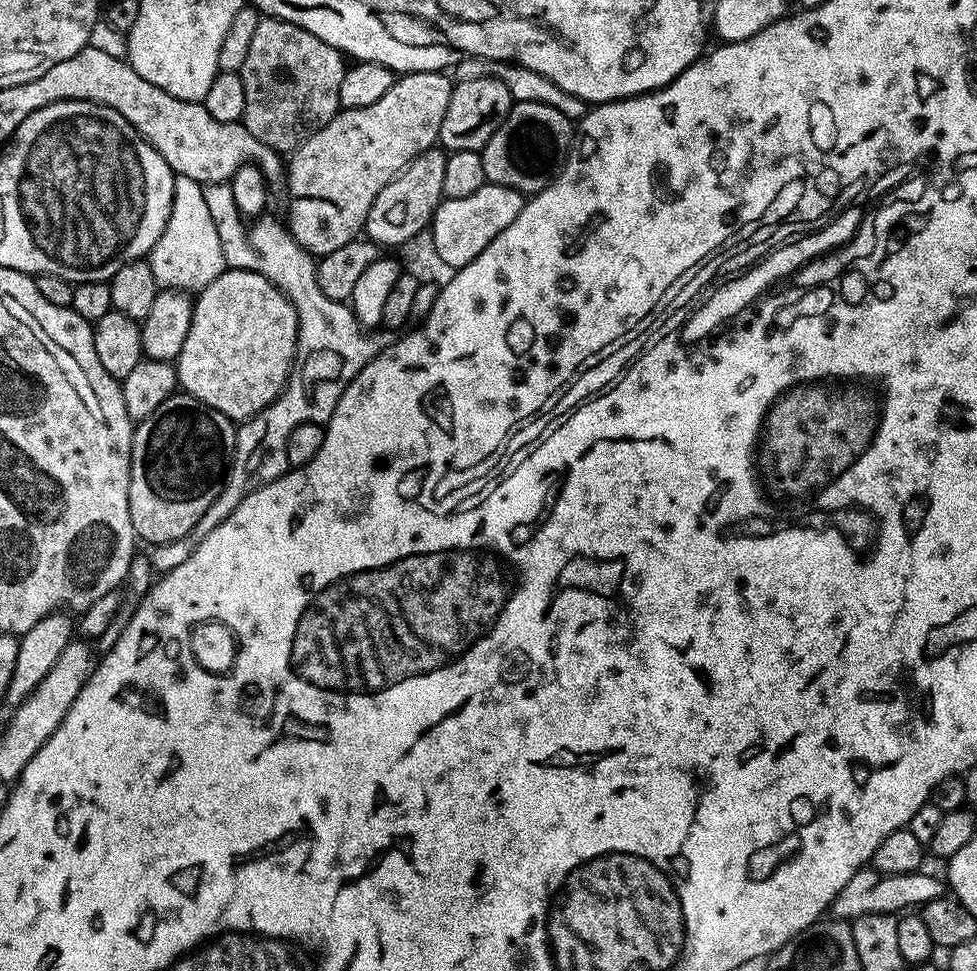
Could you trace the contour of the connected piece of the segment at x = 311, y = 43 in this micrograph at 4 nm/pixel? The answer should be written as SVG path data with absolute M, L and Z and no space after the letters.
M260 19L258 30L254 30L254 38L246 54L246 62L242 62L239 71L242 87L246 90L246 110L242 121L246 130L250 130L250 134L254 134L258 142L270 146L276 152L295 152L302 141L322 130L322 126L326 126L326 122L333 120L336 113L341 111L340 91L345 71L345 57L334 46L322 42L322 38L310 34L310 30L294 26L285 20Z

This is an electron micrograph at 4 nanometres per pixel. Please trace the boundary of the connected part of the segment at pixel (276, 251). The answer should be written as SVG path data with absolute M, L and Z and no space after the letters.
M231 183L205 184L206 207L210 209L210 218L214 218L214 226L218 229L218 238L222 242L222 254L228 268L250 270L262 274L269 280L294 306L298 318L298 342L296 357L292 363L292 372L283 392L275 402L266 406L250 419L243 421L236 430L236 449L232 455L222 490L214 502L206 509L206 514L194 522L194 530L174 542L155 545L150 557L153 569L163 574L174 570L174 566L182 566L186 558L200 545L202 538L214 530L255 488L262 487L279 478L288 471L290 465L286 458L286 442L290 438L290 430L302 422L314 422L327 425L334 414L334 406L338 406L338 398L350 386L350 382L372 361L377 354L394 346L398 339L392 330L368 330L360 327L356 315L345 301L326 298L318 286L316 266L317 257L307 252L288 231L271 214L255 217L247 228L246 217L234 203Z

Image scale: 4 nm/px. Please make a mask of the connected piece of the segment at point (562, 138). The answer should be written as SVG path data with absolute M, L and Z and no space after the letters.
M515 101L498 130L494 130L490 142L479 151L487 183L510 186L525 194L540 192L563 170L573 135L573 121L554 110L554 106Z

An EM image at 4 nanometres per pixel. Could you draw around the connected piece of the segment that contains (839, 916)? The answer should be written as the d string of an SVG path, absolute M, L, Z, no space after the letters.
M861 868L846 886L834 898L830 912L837 920L853 921L866 914L900 914L905 910L919 909L926 902L934 902L934 898L945 895L946 884L943 879L931 876L928 870L911 872L910 874L894 874L881 876L875 868Z

